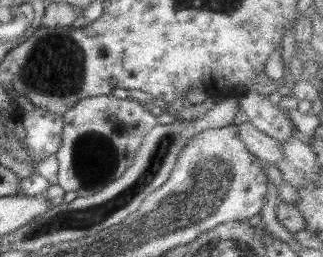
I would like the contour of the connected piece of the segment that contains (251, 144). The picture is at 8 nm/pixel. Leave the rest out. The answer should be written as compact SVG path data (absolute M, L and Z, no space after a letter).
M229 121L227 124L233 124L233 126L236 127L236 133L238 133L238 137L240 138L240 141L245 145L245 148L254 155L255 158L258 158L262 160L263 162L272 163L275 164L276 162L279 162L282 159L282 150L279 142L277 142L275 139L272 139L271 137L268 137L267 135L264 135L263 133L260 133L257 131L257 129L254 129L253 126L249 122L241 123L241 125L234 125L233 121Z

